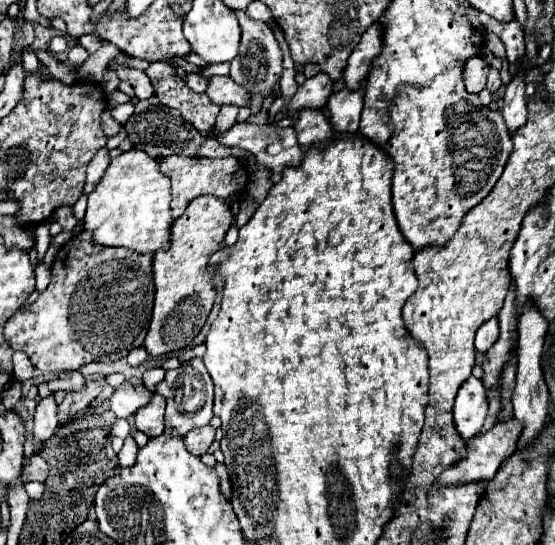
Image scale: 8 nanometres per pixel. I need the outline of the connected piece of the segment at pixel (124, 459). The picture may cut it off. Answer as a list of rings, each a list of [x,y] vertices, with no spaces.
[[[129,436],[129,438],[125,438],[125,444],[123,444],[121,452],[117,454],[119,466],[123,466],[123,468],[133,466],[133,464],[135,464],[135,456],[137,456],[137,444],[135,444],[135,440]]]

